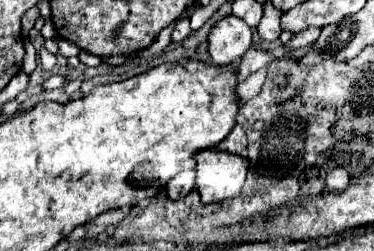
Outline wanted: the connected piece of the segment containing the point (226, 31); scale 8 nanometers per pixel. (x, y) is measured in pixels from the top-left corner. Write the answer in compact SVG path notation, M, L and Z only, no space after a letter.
M225 16L209 34L209 54L213 64L225 66L241 58L251 48L251 28L237 16Z

